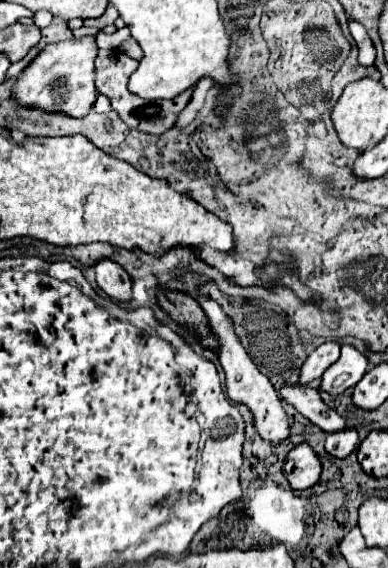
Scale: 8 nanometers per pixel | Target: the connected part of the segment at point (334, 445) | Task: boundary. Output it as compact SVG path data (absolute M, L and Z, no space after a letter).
M351 427L351 431L343 431L343 435L327 435L325 449L329 455L333 455L337 459L345 459L355 451L357 443L359 443L359 435Z

